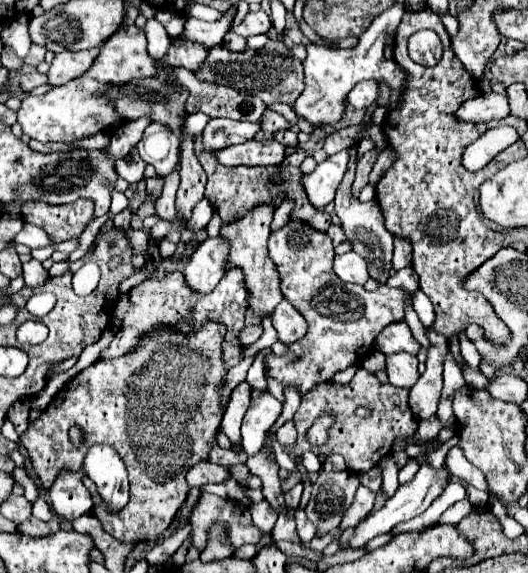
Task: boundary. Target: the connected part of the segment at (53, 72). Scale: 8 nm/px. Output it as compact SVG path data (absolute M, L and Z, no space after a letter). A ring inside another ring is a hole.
M87 49L87 51L61 51L51 61L51 67L47 71L47 85L65 85L73 77L79 77L93 65L93 57L97 57L99 49Z

